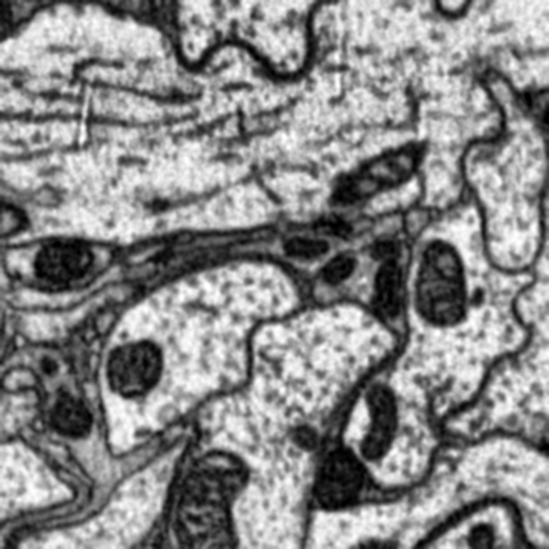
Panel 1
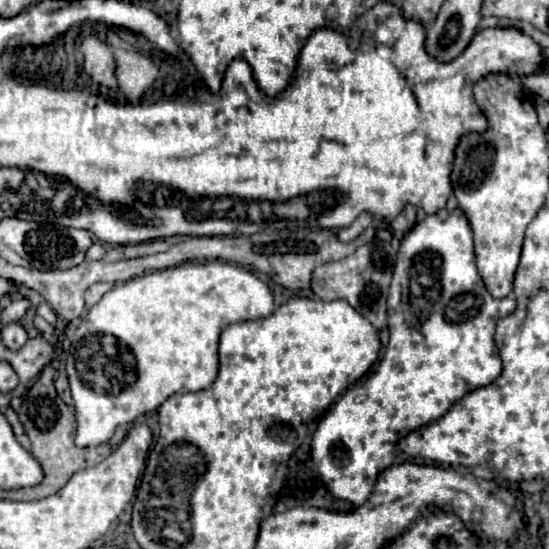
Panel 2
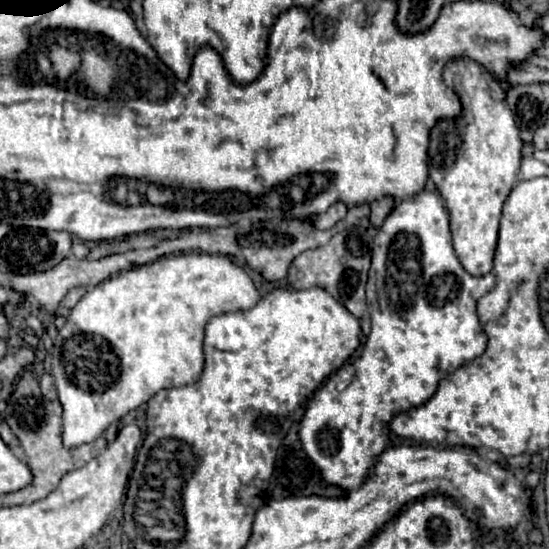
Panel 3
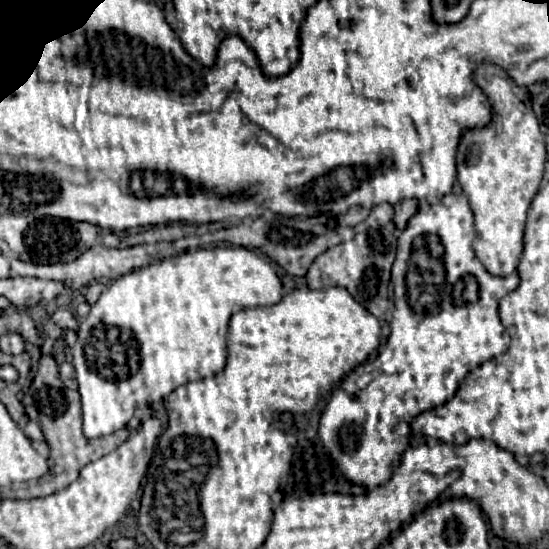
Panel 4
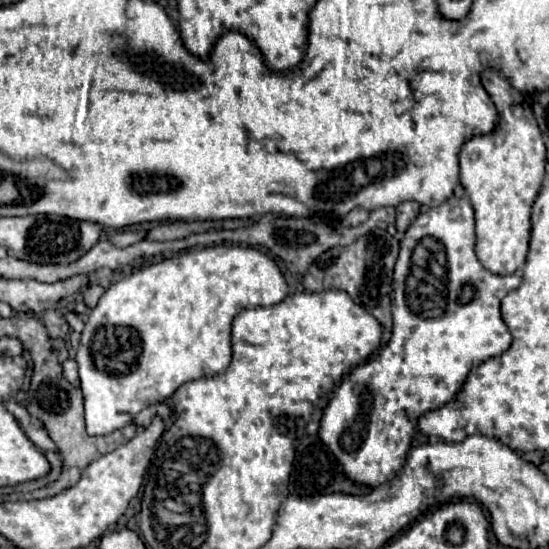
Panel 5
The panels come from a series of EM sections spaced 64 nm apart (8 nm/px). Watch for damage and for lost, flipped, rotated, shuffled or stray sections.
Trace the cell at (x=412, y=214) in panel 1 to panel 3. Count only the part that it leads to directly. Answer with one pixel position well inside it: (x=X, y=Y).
(x=379, y=210)

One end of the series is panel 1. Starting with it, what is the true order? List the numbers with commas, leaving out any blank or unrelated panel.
1, 5, 4, 3, 2

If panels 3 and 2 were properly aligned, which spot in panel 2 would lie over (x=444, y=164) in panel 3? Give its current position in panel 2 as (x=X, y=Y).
(x=473, y=184)

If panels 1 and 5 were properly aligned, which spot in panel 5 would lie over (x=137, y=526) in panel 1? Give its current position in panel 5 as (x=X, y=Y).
(x=112, y=505)

